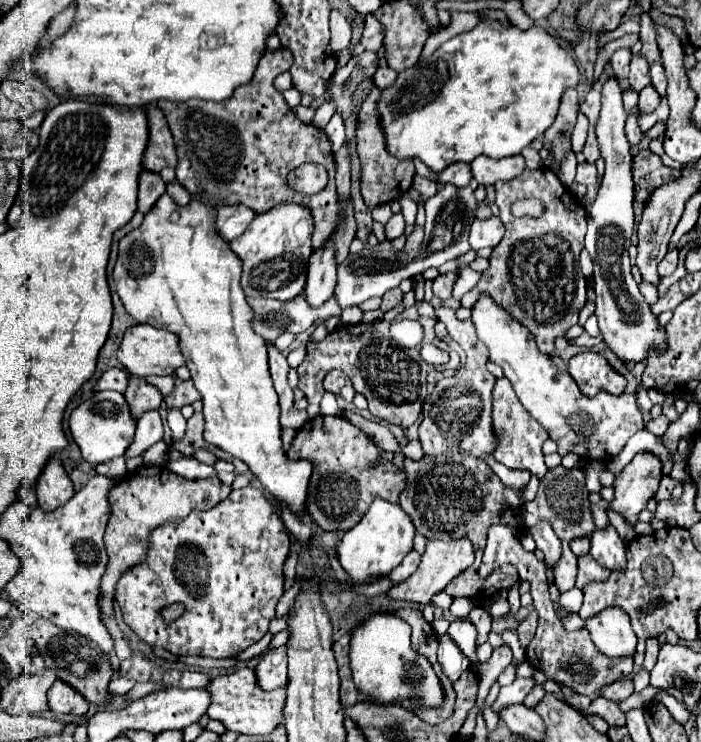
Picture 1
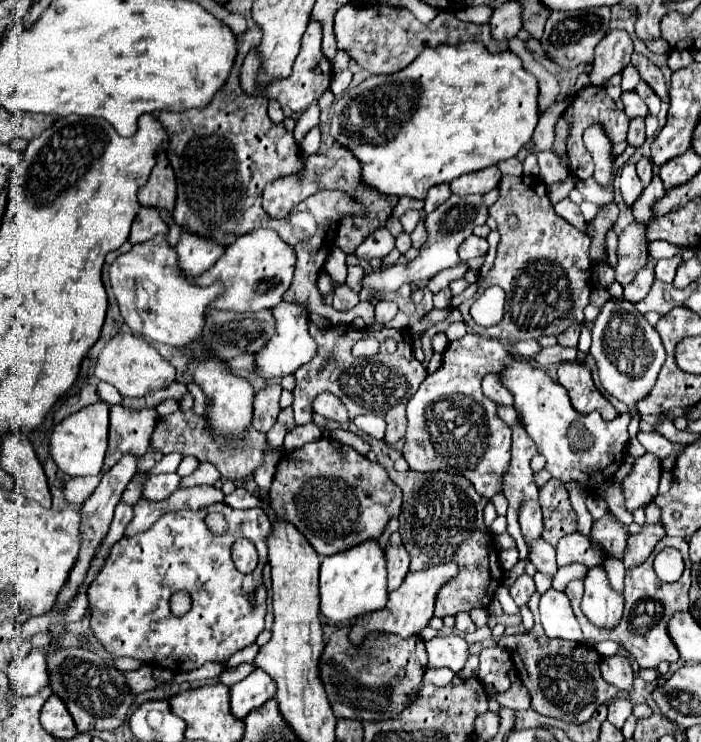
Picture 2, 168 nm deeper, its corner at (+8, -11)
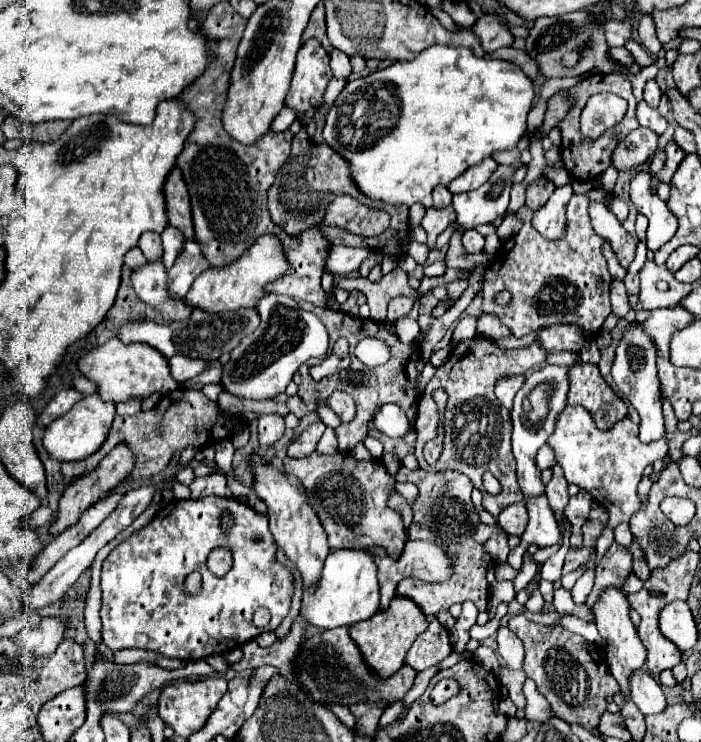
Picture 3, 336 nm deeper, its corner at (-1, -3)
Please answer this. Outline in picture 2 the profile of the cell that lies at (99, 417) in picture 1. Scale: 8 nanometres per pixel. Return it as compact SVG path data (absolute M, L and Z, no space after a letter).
M95 403L87 405L75 415L63 419L51 435L51 457L55 459L57 467L71 475L97 475L103 467L105 451L107 451L107 439L109 439L109 405L107 403Z

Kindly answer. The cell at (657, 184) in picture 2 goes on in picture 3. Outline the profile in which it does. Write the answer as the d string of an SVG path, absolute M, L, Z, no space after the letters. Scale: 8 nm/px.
M639 241L636 247L635 258L627 269L628 273L638 273L641 267L647 260L647 245L646 242Z

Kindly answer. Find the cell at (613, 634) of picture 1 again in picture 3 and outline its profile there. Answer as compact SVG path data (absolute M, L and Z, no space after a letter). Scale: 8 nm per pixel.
M644 669L636 671L630 677L630 689L632 689L632 701L640 709L644 717L648 715L660 715L666 707L666 697L660 687L660 683L648 675Z

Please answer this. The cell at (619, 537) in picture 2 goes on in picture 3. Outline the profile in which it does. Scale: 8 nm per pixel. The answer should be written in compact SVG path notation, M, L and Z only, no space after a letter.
M612 543L608 553L602 557L600 565L596 567L594 589L592 589L586 605L592 607L596 603L596 599L604 593L604 589L614 587L618 591L624 591L624 583L630 573L632 573L632 559L630 559L628 549Z

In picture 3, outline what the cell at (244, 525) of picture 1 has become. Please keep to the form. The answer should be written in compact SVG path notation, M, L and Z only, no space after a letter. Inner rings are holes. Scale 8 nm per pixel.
M204 497L196 501L170 501L146 527L122 541L102 565L102 643L112 651L138 647L158 651L166 657L176 657L182 661L198 661L210 655L220 655L220 651L226 653L236 645L240 647L264 631L274 631L288 615L294 591L294 575L276 559L276 549L276 541L268 531L268 517L256 513L252 507L238 499ZM220 511L222 515L226 511L232 515L234 525L230 529L222 527ZM252 535L260 535L262 541L256 543ZM216 547L226 547L232 551L234 563L224 577L212 575L206 567L208 555ZM192 571L198 571L202 575L202 589L196 595L184 591L184 579ZM258 607L266 607L270 611L270 623L262 629L252 623Z

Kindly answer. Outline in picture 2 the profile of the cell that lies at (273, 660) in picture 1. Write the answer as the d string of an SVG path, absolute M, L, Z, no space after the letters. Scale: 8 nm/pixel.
M255 669L249 677L231 687L231 711L243 719L249 711L259 709L263 703L275 697L275 681L265 671Z

